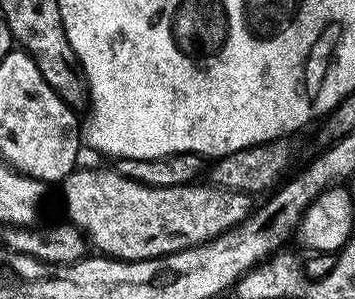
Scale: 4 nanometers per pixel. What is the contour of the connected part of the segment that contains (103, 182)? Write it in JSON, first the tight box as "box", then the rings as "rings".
{"box":[61,168,253,261],"rings":[[[114,168],[83,169],[64,177],[61,182],[63,201],[67,204],[66,220],[76,225],[95,245],[100,254],[120,261],[149,260],[152,257],[169,256],[182,249],[194,249],[196,245],[213,241],[228,230],[240,225],[253,212],[252,198],[245,193],[234,193],[231,189],[216,189],[210,183],[196,183],[181,187],[149,187],[115,172]]]}

